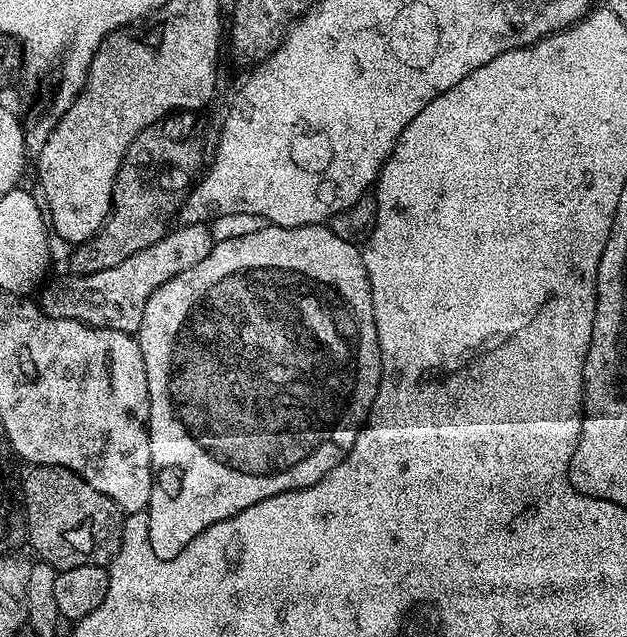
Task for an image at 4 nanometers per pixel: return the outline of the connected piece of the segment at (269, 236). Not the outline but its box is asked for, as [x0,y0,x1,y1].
[137,224,383,561]

